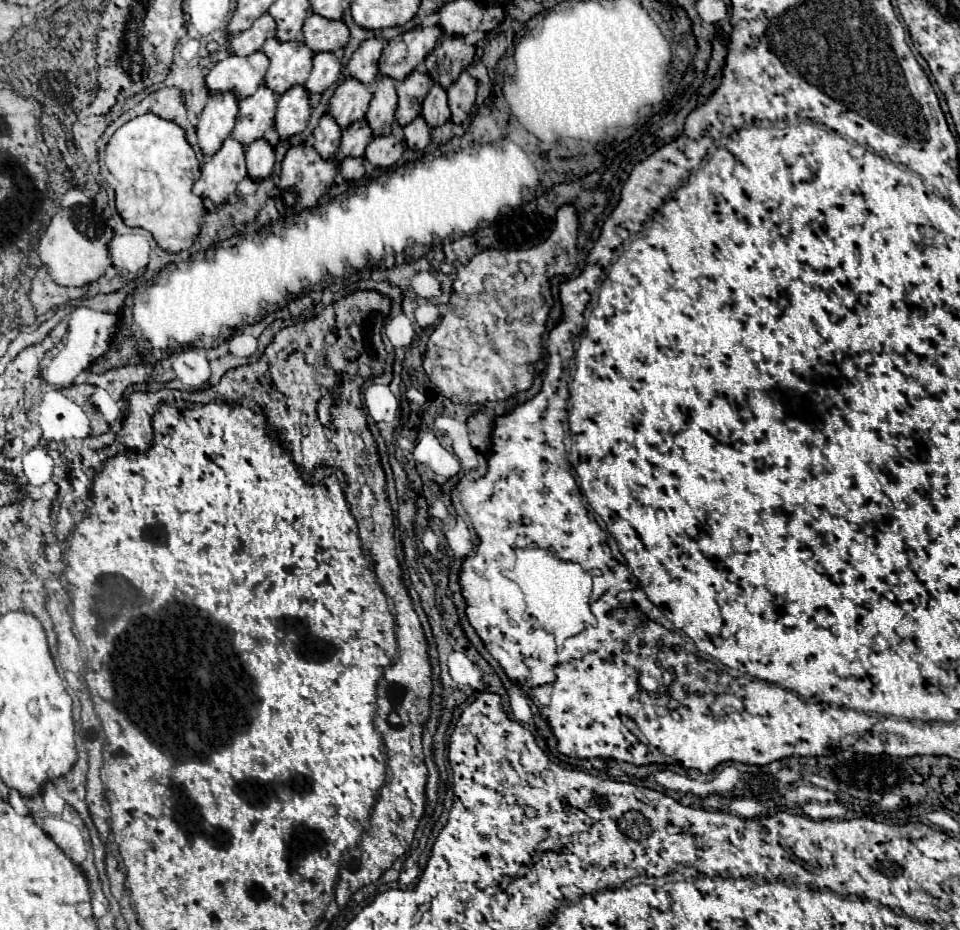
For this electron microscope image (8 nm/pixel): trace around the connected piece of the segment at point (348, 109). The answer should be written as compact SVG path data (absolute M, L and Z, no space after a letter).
M348 78L336 88L334 96L330 98L328 112L336 120L336 124L344 130L354 122L364 120L370 100L372 94L366 90L366 86L354 78Z

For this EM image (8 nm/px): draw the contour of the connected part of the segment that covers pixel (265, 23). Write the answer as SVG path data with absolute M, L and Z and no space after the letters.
M270 14L260 16L246 32L232 34L228 38L228 52L236 56L250 56L258 50L262 50L262 44L274 36L274 20L270 20Z

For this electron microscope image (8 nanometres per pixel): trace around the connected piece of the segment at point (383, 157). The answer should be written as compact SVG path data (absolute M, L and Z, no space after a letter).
M398 134L376 136L366 148L366 160L376 168L390 168L402 158L402 142Z

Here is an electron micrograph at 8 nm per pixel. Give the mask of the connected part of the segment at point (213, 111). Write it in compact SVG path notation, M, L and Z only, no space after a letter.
M212 94L202 110L196 126L198 144L204 156L214 156L224 140L232 134L238 114L238 100L234 94Z

